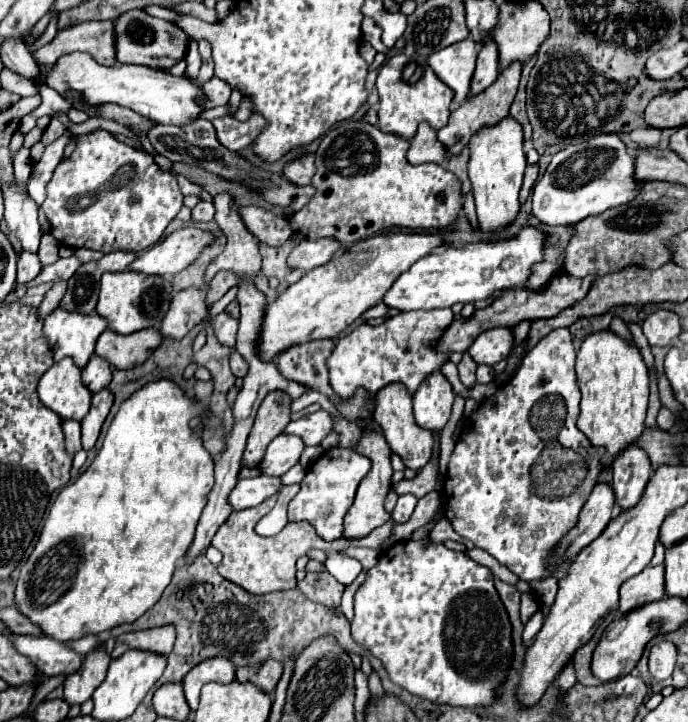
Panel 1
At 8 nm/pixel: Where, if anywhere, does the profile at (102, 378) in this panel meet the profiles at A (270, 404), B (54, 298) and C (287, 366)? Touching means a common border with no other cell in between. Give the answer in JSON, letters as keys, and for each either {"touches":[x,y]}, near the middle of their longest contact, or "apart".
{"A":"apart","B":"apart","C":"apart"}

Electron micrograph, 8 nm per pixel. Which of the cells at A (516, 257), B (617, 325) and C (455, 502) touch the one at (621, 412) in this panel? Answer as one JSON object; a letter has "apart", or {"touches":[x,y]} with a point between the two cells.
{"A":"apart","B":{"touches":[620,337]},"C":{"touches":[579,407]}}

